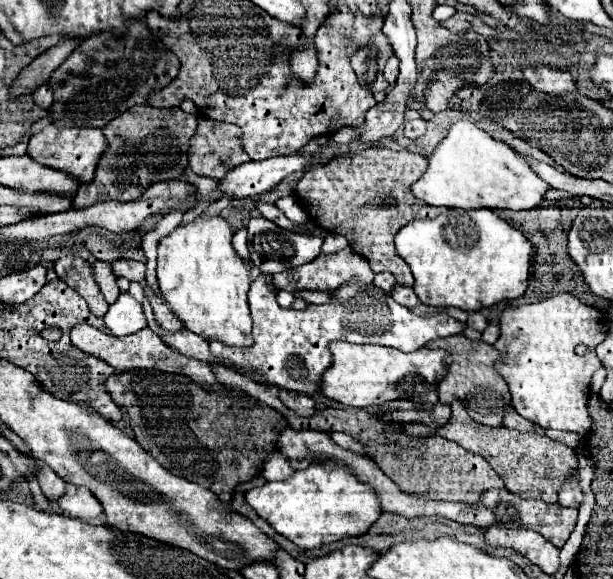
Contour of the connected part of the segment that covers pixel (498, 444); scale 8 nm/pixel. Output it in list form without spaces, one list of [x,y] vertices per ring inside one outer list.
[[[454,400],[452,404],[452,416],[448,424],[438,428],[438,434],[458,442],[462,448],[484,456],[490,466],[496,470],[496,474],[504,480],[506,490],[512,494],[524,496],[524,498],[538,498],[544,502],[556,502],[558,500],[558,488],[564,482],[564,478],[570,474],[570,470],[576,466],[576,452],[568,448],[566,444],[560,444],[556,440],[550,440],[548,436],[540,434],[522,434],[518,430],[510,430],[506,426],[492,428],[474,422],[464,406]]]

